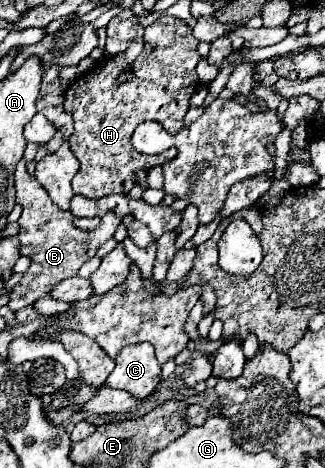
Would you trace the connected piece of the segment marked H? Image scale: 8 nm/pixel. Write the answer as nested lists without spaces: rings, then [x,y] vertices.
[[[161,16],[157,22],[147,26],[143,40],[145,40],[145,48],[131,66],[133,72],[135,72],[133,80],[123,82],[119,86],[117,78],[126,69],[128,63],[120,54],[117,54],[113,60],[103,58],[101,62],[95,62],[93,68],[79,74],[79,78],[75,78],[65,92],[65,112],[73,114],[73,118],[75,118],[75,132],[67,142],[69,142],[69,148],[73,150],[73,154],[77,156],[77,160],[81,162],[79,172],[73,178],[73,192],[79,194],[79,196],[97,200],[97,198],[103,198],[103,196],[109,196],[109,194],[127,194],[133,188],[133,184],[137,182],[135,174],[139,170],[149,172],[153,166],[161,166],[177,155],[175,148],[155,156],[141,154],[133,148],[131,136],[133,136],[135,128],[141,122],[147,122],[147,120],[159,122],[169,134],[177,134],[179,128],[183,128],[183,116],[189,110],[189,98],[199,88],[199,78],[195,76],[195,66],[201,58],[199,52],[197,52],[199,40],[193,38],[191,28],[183,20],[173,18],[173,16]]]

